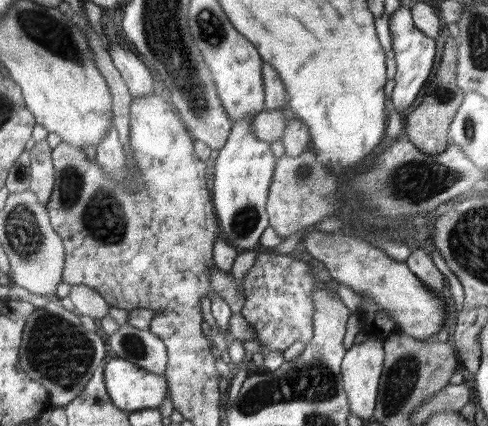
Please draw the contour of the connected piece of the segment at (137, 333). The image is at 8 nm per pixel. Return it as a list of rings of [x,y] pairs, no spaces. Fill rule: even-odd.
[[[126,323],[105,339],[109,356],[128,360],[150,373],[165,376],[166,346],[149,329],[134,328],[134,325]]]

